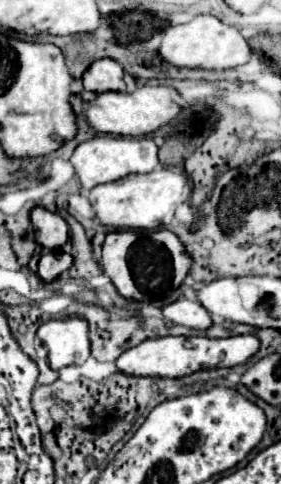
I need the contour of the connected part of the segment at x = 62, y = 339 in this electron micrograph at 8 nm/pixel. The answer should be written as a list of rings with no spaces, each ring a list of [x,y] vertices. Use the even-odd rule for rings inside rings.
[[[81,316],[49,320],[39,326],[37,336],[49,346],[49,366],[53,370],[83,364],[91,354],[89,324]]]

